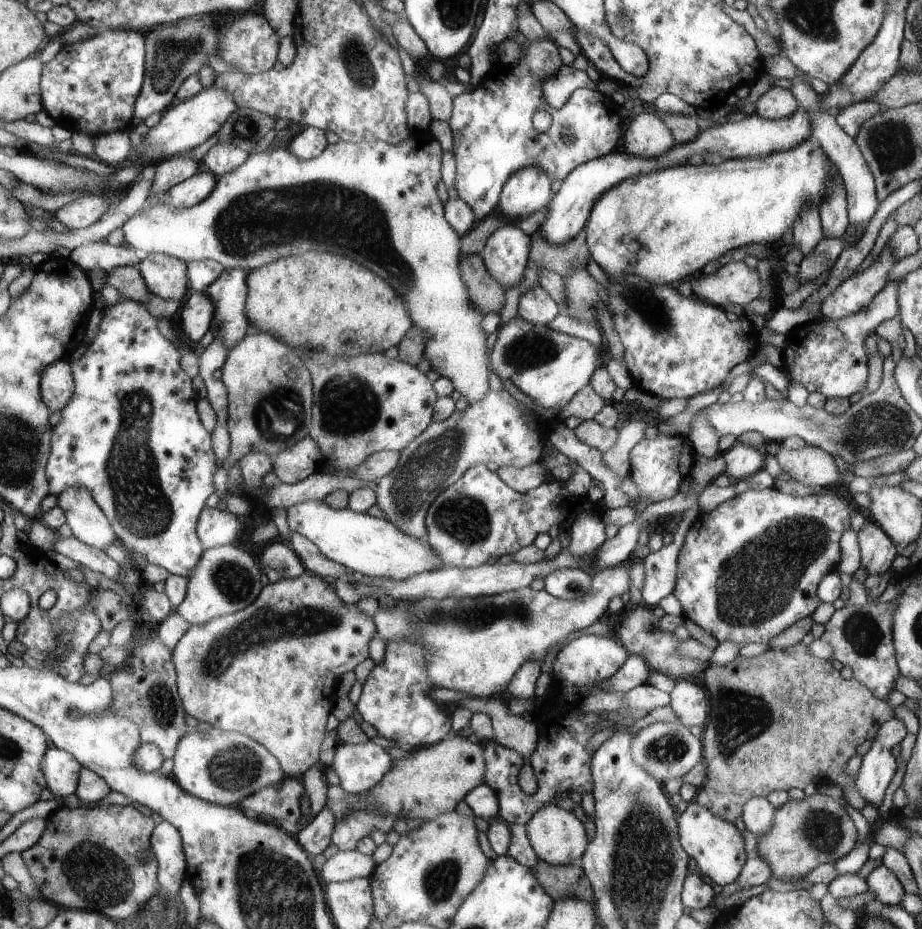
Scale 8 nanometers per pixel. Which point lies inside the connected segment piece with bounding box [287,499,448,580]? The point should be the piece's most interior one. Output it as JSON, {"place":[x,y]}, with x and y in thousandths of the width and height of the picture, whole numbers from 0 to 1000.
{"place":[405,588]}

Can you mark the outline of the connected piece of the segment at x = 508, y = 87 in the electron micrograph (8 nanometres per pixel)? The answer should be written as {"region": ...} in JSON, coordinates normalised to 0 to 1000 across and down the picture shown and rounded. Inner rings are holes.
{"region":[[[564,32],[553,37],[553,42],[564,47],[564,59],[566,60],[559,65],[561,68],[557,67],[551,71],[541,70],[533,74],[525,88],[492,104],[490,125],[486,130],[491,142],[490,164],[496,179],[492,202],[497,207],[497,214],[509,219],[513,224],[518,238],[538,228],[549,194],[562,183],[568,183],[573,179],[584,179],[597,189],[597,194],[611,195],[627,179],[666,164],[666,157],[675,149],[670,144],[672,133],[675,133],[672,112],[668,114],[659,103],[657,105],[651,103],[651,108],[646,108],[646,105],[640,105],[640,97],[627,95],[616,103],[614,112],[607,116],[600,115],[591,105],[588,99],[590,86],[605,80],[607,71],[612,71],[605,60],[606,52],[599,43],[594,43],[594,40],[588,43],[573,43]],[[585,119],[590,119],[598,125],[597,137],[590,141],[584,140],[578,133],[579,123]],[[612,140],[620,142],[618,155],[612,153]]]}

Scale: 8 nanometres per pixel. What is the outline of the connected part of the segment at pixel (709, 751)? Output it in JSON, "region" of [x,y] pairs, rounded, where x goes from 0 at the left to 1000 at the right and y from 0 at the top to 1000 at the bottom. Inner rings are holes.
{"region":[[[868,692],[857,695],[850,699],[832,700],[817,708],[799,708],[796,713],[792,713],[789,717],[771,716],[764,723],[764,737],[766,743],[770,745],[770,771],[769,777],[766,777],[764,781],[764,789],[760,791],[760,799],[762,802],[764,814],[762,821],[765,822],[767,837],[764,842],[764,846],[757,849],[754,861],[764,868],[766,872],[770,872],[774,878],[796,887],[808,871],[809,863],[812,863],[816,859],[824,859],[833,857],[833,855],[839,851],[857,851],[859,848],[867,848],[872,850],[877,844],[886,846],[890,842],[899,841],[900,843],[907,844],[916,854],[916,863],[926,870],[926,872],[935,872],[937,868],[941,865],[935,855],[928,850],[928,834],[920,834],[916,831],[919,821],[926,815],[928,806],[939,797],[946,798],[946,794],[950,792],[952,786],[956,785],[961,777],[964,777],[970,773],[970,764],[967,760],[964,760],[960,753],[952,752],[947,748],[947,745],[943,743],[935,734],[925,730],[923,732],[915,732],[909,721],[902,719],[899,710],[890,710],[885,708],[877,703],[876,695],[872,695]]]}

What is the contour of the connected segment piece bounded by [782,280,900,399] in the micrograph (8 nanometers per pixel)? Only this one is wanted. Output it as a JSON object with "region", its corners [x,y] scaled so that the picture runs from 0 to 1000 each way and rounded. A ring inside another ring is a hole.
{"region":[[[967,301],[948,319],[939,332],[913,343],[889,342],[863,352],[852,361],[848,390],[857,410],[866,411],[876,423],[887,422],[896,429],[921,428],[930,422],[937,423],[941,405],[941,379],[939,364],[950,356],[960,343],[974,339],[974,306]]]}

